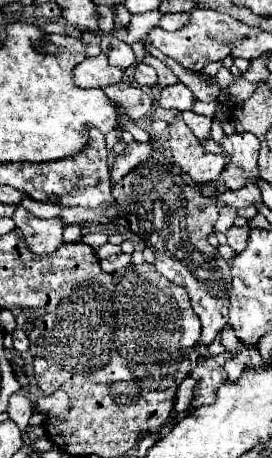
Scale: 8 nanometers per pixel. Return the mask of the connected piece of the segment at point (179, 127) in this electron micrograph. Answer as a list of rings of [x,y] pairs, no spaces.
[[[176,120],[170,124],[168,130],[168,146],[174,154],[174,162],[190,174],[196,184],[208,184],[220,178],[226,158],[220,154],[208,154],[186,126],[184,120]]]

